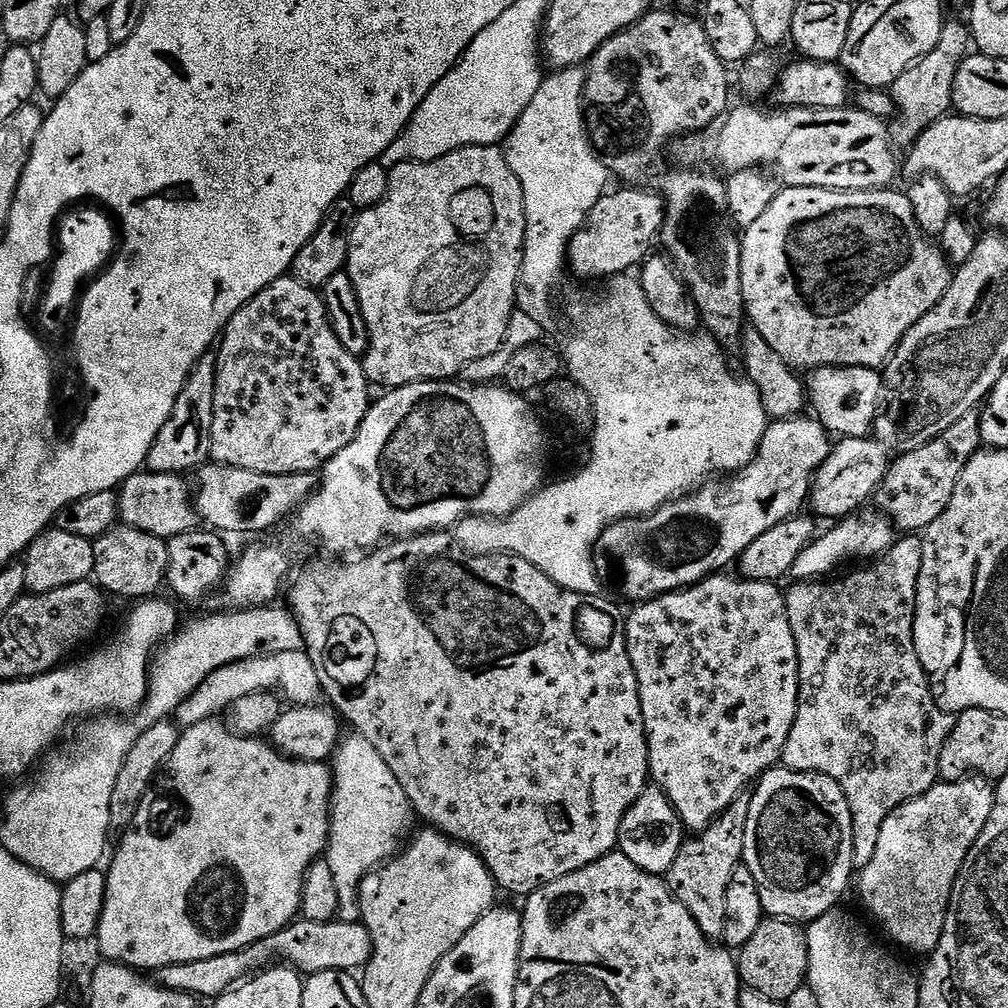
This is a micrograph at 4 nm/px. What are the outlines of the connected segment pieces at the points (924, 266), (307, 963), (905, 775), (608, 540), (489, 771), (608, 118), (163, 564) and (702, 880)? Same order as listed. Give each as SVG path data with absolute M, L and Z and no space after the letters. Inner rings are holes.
M781 187L776 193L774 202L770 202L768 209L758 217L758 222L750 222L748 228L743 229L740 237L740 245L742 246L742 296L744 298L744 311L746 320L751 327L758 330L758 334L762 334L762 338L766 338L771 348L773 348L782 358L782 362L786 362L791 368L797 370L811 370L814 368L875 368L883 369L888 361L892 359L896 347L900 345L901 338L911 330L924 315L931 310L937 302L942 298L942 294L946 294L946 290L950 286L954 272L950 267L947 258L944 256L943 250L939 243L929 233L922 230L922 226L915 220L914 210L911 208L911 202L908 201L907 195L903 191L892 192L893 190L873 190L871 192L863 192L862 190L846 190L839 192L833 188L789 188Z
M297 918L287 928L278 930L278 934L262 938L234 954L218 954L218 958L202 958L202 962L178 962L159 969L158 983L162 988L212 1002L252 979L256 973L273 967L274 961L287 962L297 972L313 976L319 972L355 973L363 970L371 957L372 935L363 922L342 922L338 918L314 922Z
M901 535L880 556L845 576L802 580L784 592L800 659L800 693L782 764L791 772L817 772L842 786L852 815L852 863L857 869L874 858L882 822L898 806L926 794L940 780L942 746L954 723L953 713L943 712L936 704L914 646L923 545L919 535Z
M801 414L791 416L788 420L772 420L756 456L741 472L705 482L699 488L677 496L648 516L615 520L596 543L594 559L597 569L607 579L609 576L616 580L621 594L631 602L653 600L665 596L667 592L691 588L708 576L723 573L727 564L735 565L739 561L740 555L746 546L750 546L750 542L754 542L754 538L766 534L766 530L778 526L778 522L786 522L803 509L800 508L803 504L805 507L809 503L812 479L832 452L833 443L833 437L811 415Z
M437 530L434 532L421 532L418 536L406 536L393 539L383 546L377 547L375 551L365 560L360 560L357 564L327 564L324 560L316 560L313 564L308 564L291 581L287 589L287 607L296 615L296 620L300 624L300 629L304 635L304 646L308 657L314 662L314 666L319 670L322 680L322 692L327 703L345 721L352 723L351 731L357 736L366 738L378 754L382 754L386 766L394 770L394 778L398 778L398 786L406 790L406 798L412 803L415 815L420 816L429 828L435 828L444 836L451 837L452 840L459 840L461 844L466 844L470 848L475 848L476 853L484 859L484 864L488 867L488 872L496 881L496 887L501 893L509 892L512 896L519 898L528 897L531 892L537 892L542 886L550 882L558 882L558 878L566 878L566 874L574 874L574 870L582 870L582 866L590 866L590 862L598 862L598 858L609 856L611 852L617 851L619 842L619 830L623 819L632 806L639 800L639 796L645 792L650 784L650 773L648 770L648 743L644 733L644 719L642 718L642 702L640 701L640 687L634 666L630 662L628 653L628 637L626 635L626 616L616 604L611 604L608 600L603 600L600 594L585 594L582 592L571 592L558 582L554 582L538 566L526 562L526 558L521 556L507 556L505 552L497 556L471 556L464 550L460 543L456 541L455 535L448 530Z
M647 12L634 26L614 34L592 55L587 65L584 103L587 129L596 152L603 157L609 173L628 186L648 186L660 172L664 151L673 142L706 128L713 127L729 111L729 69L714 54L714 46L706 38L706 30L692 14Z
M114 527L94 541L92 576L105 593L113 592L124 600L143 602L155 597L168 579L168 541L137 528Z
M745 794L731 804L709 828L689 835L680 853L666 873L668 888L694 914L694 922L702 926L702 934L710 938L724 935L726 926L726 890L730 890L730 878L744 858L746 842L746 818L750 818L751 795Z

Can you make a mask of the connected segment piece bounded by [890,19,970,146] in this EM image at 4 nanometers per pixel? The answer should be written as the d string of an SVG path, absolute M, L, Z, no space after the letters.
M949 19L942 30L942 38L938 38L938 46L930 50L910 70L906 70L892 85L890 95L896 103L896 115L890 124L890 135L897 145L911 146L931 124L938 122L953 111L952 90L954 74L958 74L958 66L962 66L965 56L970 52L970 28L960 20Z

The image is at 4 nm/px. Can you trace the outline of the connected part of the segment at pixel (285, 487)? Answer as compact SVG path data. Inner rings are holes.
M215 462L203 465L196 478L194 499L197 513L203 523L204 520L208 523L205 525L209 529L221 534L268 532L275 524L282 523L284 519L287 521L299 512L318 487L317 477L311 472L254 474L254 470L238 470Z

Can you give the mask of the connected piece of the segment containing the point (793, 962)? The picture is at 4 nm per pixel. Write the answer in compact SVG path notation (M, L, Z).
M766 918L762 926L750 937L744 948L739 949L738 963L740 965L740 978L745 989L752 989L768 999L785 1002L794 993L806 984L808 979L808 937L805 929L799 923L790 920Z

